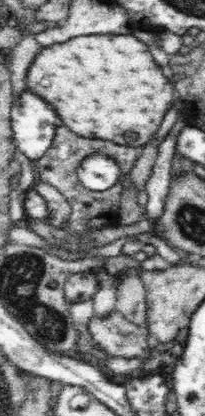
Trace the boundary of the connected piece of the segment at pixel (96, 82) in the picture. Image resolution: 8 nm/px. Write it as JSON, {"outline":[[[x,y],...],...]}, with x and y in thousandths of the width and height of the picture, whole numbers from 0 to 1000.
{"outline":[[[424,82],[210,113],[122,188],[156,231],[220,236],[307,298],[415,332],[551,337],[634,353],[707,351],[844,255],[844,202],[649,82]]]}

